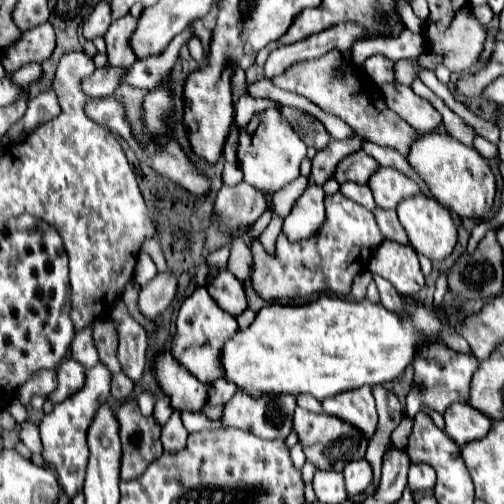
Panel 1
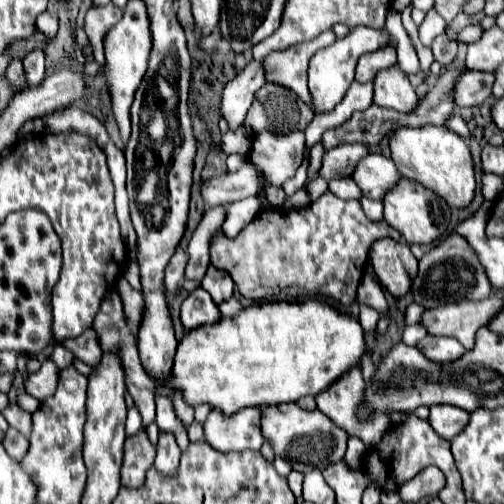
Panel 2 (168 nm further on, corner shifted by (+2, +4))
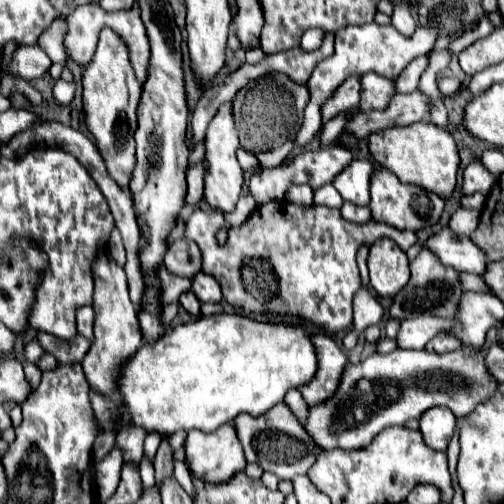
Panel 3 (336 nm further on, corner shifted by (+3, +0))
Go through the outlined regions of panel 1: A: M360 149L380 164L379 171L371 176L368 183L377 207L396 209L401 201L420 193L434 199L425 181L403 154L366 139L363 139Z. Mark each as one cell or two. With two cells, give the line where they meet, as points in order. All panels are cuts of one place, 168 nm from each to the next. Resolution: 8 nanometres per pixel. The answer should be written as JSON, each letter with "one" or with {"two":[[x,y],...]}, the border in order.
{"A":{"two":[[380,167],[392,166],[400,170],[416,183],[420,192]]}}

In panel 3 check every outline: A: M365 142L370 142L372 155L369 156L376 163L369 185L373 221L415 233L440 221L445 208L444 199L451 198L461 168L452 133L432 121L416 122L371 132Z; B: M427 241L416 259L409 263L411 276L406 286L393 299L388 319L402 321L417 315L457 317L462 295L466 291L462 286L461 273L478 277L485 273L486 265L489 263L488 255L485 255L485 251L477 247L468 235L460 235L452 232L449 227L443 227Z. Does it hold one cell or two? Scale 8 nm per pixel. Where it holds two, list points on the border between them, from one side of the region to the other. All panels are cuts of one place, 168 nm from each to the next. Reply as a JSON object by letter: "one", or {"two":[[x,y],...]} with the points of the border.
{"A":{"two":[[376,166],[385,167],[400,180],[427,188],[443,199]]},"B":{"two":[[425,246],[442,263],[453,266],[461,272]]}}

